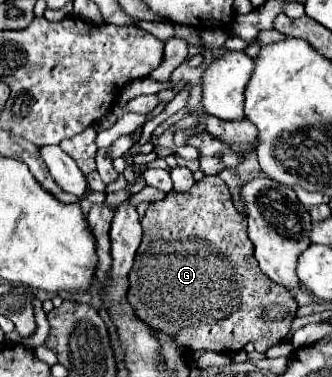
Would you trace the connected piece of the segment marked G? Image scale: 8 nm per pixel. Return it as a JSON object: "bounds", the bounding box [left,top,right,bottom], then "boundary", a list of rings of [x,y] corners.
{"bounds":[128,176,298,354],"boundary":[[[206,176],[202,182],[196,182],[188,192],[168,192],[164,200],[160,202],[152,202],[142,218],[142,228],[144,228],[144,236],[142,236],[142,244],[140,248],[136,250],[136,260],[134,260],[134,266],[130,270],[130,290],[128,290],[128,302],[134,306],[134,312],[138,314],[138,318],[142,318],[144,322],[148,322],[154,330],[160,330],[172,338],[176,338],[178,346],[190,346],[190,350],[212,350],[212,352],[224,352],[224,354],[230,354],[230,352],[240,352],[244,350],[244,346],[248,342],[252,342],[256,346],[258,352],[266,352],[270,346],[274,344],[280,344],[288,332],[290,332],[290,324],[294,320],[294,314],[298,310],[298,304],[294,300],[294,296],[288,292],[288,290],[282,290],[282,286],[276,286],[266,274],[262,274],[258,270],[258,262],[254,258],[254,248],[252,248],[252,242],[246,234],[246,214],[238,212],[234,202],[232,202],[232,196],[230,196],[230,190],[228,186],[218,178],[218,176]]]}

